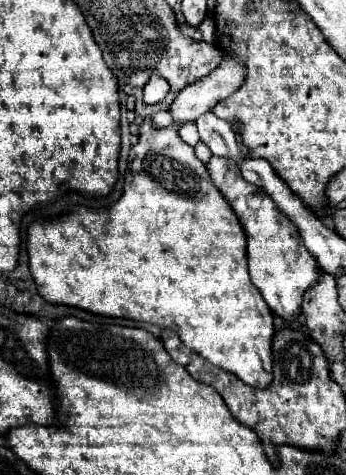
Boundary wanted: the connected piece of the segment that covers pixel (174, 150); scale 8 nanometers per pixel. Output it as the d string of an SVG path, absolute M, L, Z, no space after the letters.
M223 55L223 61L219 63L219 67L215 69L215 73L209 73L207 77L201 77L199 81L187 85L177 99L173 101L169 113L173 117L173 125L167 129L153 129L151 127L151 117L145 119L145 123L141 125L141 137L139 143L131 149L129 153L129 171L125 175L125 191L121 195L121 199L105 211L91 211L87 207L75 207L69 215L65 215L63 219L55 219L55 221L35 221L29 227L27 233L27 249L29 249L29 269L31 275L37 283L39 295L47 301L47 303L55 303L55 305L71 305L71 307L79 307L83 311L95 313L95 315L105 315L105 317L121 317L121 319L133 319L133 321L141 321L141 323L153 323L165 329L173 329L181 341L195 353L199 353L203 359L211 361L213 365L237 375L239 379L243 379L247 385L251 387L267 387L273 381L273 373L271 373L271 341L275 337L275 325L273 325L273 315L271 309L267 307L267 303L263 301L263 297L259 295L257 287L251 283L249 279L249 271L247 271L247 239L245 239L245 231L239 225L239 219L235 217L235 211L231 209L231 205L227 205L227 199L221 197L219 189L211 183L207 167L195 157L193 147L189 147L187 143L183 143L183 139L177 135L177 127L187 123L187 121L195 121L199 115L211 111L219 101L227 99L231 93L235 93L235 89L239 89L239 85L243 85L243 77L245 77L245 69L243 63L235 61L235 57L231 55Z

